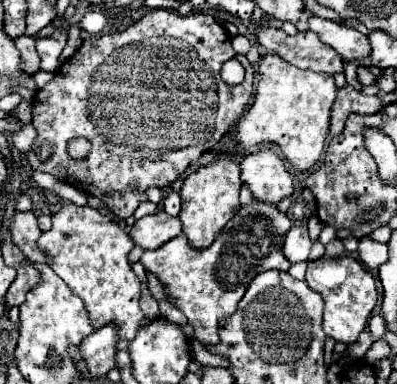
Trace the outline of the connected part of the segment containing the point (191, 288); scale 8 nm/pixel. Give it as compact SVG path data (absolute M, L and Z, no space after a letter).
M252 200L250 204L240 206L212 246L200 250L192 248L188 238L180 234L178 238L162 244L158 250L144 250L140 262L168 288L172 296L170 302L186 314L188 324L194 326L196 338L202 344L216 344L218 322L224 316L234 314L250 280L264 270L274 268L286 272L290 268L290 262L282 252L284 236L290 228L292 220L288 214L280 212L274 204Z

